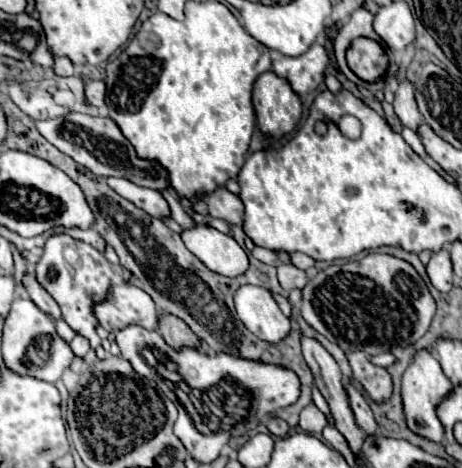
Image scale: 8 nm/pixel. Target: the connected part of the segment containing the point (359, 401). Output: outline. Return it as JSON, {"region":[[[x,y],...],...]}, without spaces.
{"region":[[[345,381],[345,389],[347,389],[347,395],[349,395],[349,401],[351,401],[351,407],[353,407],[357,425],[359,425],[367,435],[377,435],[377,421],[375,421],[375,417],[373,417],[371,407],[369,407],[367,401],[365,401],[365,397],[363,397],[355,387],[351,387],[347,381]]]}

